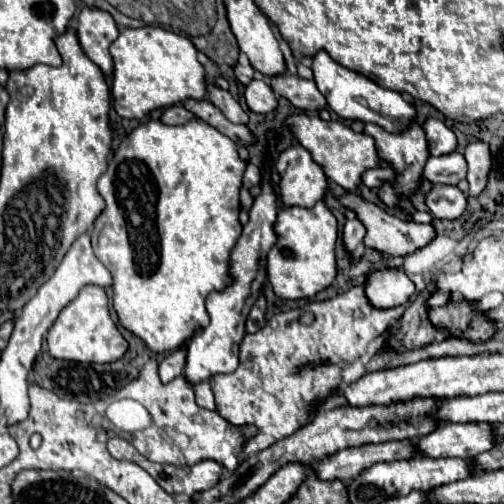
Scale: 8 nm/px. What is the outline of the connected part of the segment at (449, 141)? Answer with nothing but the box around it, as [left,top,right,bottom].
[422,118,456,156]

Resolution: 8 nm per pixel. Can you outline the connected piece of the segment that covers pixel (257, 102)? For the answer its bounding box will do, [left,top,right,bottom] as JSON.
[244,80,278,114]

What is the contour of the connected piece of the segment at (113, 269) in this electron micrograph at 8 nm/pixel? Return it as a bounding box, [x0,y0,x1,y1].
[94,118,246,356]

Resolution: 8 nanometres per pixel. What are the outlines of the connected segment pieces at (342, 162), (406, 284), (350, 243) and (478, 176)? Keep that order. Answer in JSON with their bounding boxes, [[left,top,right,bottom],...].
[[286,114,382,192],[362,248,414,308],[344,218,366,252],[464,140,492,196]]

